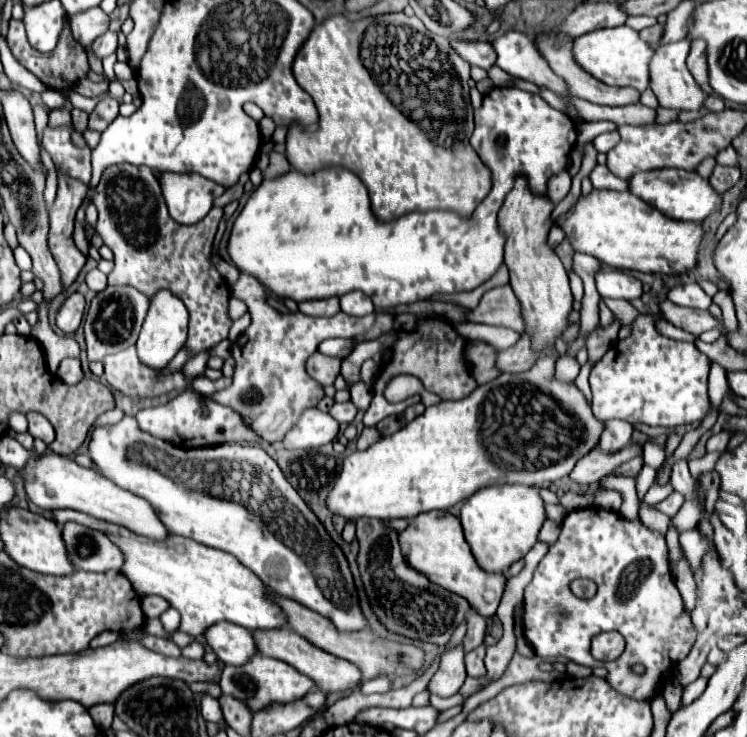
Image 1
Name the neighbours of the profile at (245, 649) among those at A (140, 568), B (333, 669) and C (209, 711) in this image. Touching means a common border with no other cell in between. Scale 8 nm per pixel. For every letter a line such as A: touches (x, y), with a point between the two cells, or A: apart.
A: touches (227, 621)
B: touches (254, 641)
C: apart

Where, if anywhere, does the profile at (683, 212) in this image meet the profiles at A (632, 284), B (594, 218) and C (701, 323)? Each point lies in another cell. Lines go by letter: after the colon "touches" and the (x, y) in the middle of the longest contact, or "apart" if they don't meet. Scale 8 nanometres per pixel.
A: apart
B: touches (659, 210)
C: apart

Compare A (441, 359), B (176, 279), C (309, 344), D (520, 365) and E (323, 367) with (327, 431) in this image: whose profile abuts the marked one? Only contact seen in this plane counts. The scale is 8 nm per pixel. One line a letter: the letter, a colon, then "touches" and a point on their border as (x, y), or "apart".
A: apart
B: apart
C: touches (297, 422)
D: apart
E: apart

